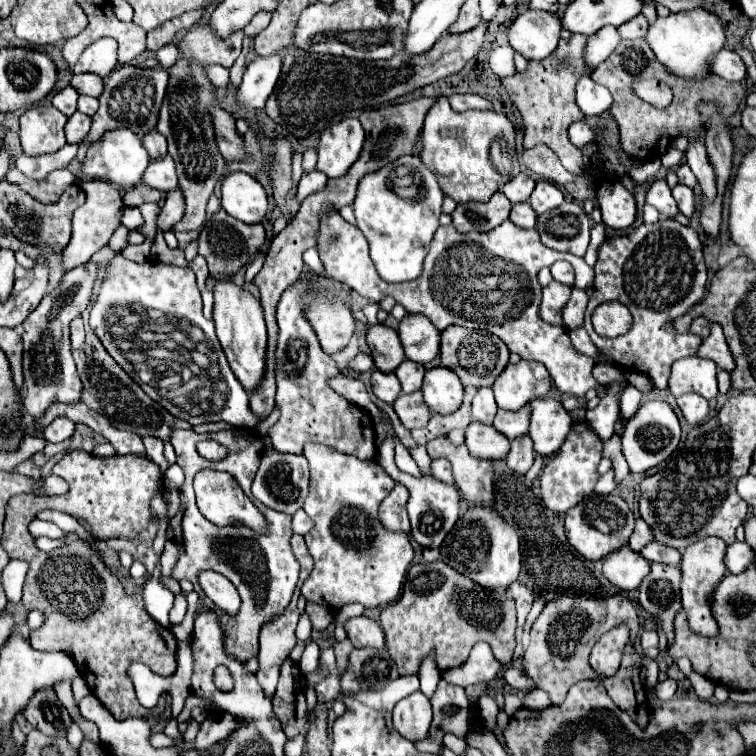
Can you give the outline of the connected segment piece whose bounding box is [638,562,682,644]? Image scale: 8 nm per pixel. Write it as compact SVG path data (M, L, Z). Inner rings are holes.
M650 564L650 574L642 580L638 588L638 600L640 604L656 616L666 634L668 634L668 644L672 644L674 628L672 620L676 612L682 608L680 600L680 568L668 566L668 564Z

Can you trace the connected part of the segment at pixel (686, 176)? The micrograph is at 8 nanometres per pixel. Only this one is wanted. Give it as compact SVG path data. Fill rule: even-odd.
M680 164L678 170L676 170L676 174L678 174L680 184L686 184L686 186L690 186L690 188L696 186L696 176L694 176L692 170L688 168L688 164Z

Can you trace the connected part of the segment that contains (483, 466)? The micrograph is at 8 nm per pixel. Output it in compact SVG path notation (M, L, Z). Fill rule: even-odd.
M446 436L426 444L430 458L448 458L454 468L456 486L468 506L494 506L492 498L492 462L474 458L466 444L456 446Z

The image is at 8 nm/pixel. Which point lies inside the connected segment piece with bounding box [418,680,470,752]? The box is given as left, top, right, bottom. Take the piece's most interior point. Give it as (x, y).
(450, 711)

